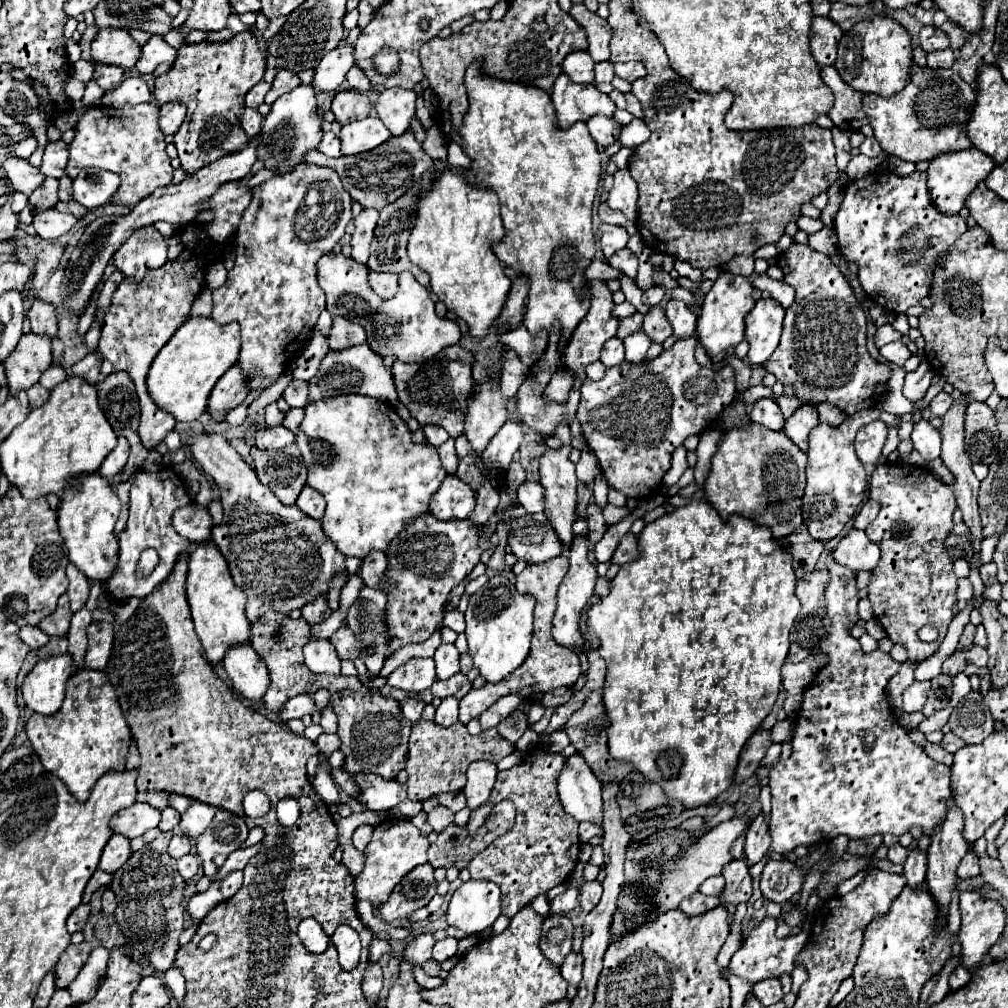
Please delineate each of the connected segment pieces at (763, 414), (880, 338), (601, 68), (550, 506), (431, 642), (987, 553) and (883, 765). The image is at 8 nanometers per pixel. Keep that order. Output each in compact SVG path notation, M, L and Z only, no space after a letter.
M762 397L754 403L750 419L752 419L752 423L758 423L758 425L772 429L772 431L780 431L784 425L778 403L774 399L768 399L768 397Z
M882 325L882 327L878 327L878 331L876 331L876 335L874 335L874 345L876 347L882 347L882 345L886 345L888 341L896 341L896 339L900 339L902 335L898 333L898 331L894 331L890 325Z
M602 61L602 63L596 63L596 77L594 81L596 83L602 83L602 81L612 81L614 79L614 67L610 61Z
M564 421L554 429L554 435L560 441L558 449L546 449L546 453L540 457L540 483L546 489L546 509L544 513L550 517L554 523L554 529L564 545L570 545L574 533L572 533L572 523L578 519L576 515L576 473L574 473L574 463L570 461L570 451L572 451L572 433L570 425Z
M440 622L438 629L426 641L417 644L406 645L394 654L388 657L383 665L379 676L388 677L388 675L396 668L408 661L412 657L432 657L436 649L441 645L441 629L444 627Z
M998 535L986 537L986 539L982 541L982 545L980 545L980 559L982 559L982 563L992 561L992 553L994 553L994 549L996 549L996 541L998 541Z
M834 553L826 557L826 569L830 573L826 587L826 615L830 627L822 643L822 651L828 653L828 665L804 693L802 709L796 717L792 755L786 761L776 763L770 771L772 851L780 855L788 855L800 845L812 847L822 839L832 841L838 835L846 835L848 839L868 839L886 833L904 835L914 825L922 827L924 835L932 837L934 829L946 819L948 799L952 797L950 767L930 759L922 747L914 745L888 705L886 685L900 669L900 663L892 661L890 655L882 651L864 653L858 639L850 635L850 627L858 621L856 577L850 569L834 563L832 555Z

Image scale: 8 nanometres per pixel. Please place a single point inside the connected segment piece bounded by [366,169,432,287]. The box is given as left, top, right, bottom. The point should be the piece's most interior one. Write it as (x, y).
(388, 250)

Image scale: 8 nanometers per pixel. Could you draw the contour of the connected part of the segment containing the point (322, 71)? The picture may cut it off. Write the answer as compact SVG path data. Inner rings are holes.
M342 41L342 45L334 47L330 53L326 53L314 75L314 89L316 91L338 91L348 69L354 65L354 45Z

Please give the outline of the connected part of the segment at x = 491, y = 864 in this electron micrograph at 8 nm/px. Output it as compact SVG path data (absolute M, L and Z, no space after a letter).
M542 745L530 747L520 765L498 771L488 803L470 815L466 825L468 831L478 831L492 807L504 799L510 799L516 805L514 829L480 851L468 865L472 879L490 879L502 889L502 915L506 917L514 917L514 913L518 913L518 909L528 905L534 897L564 883L578 863L578 821L564 813L556 789L556 779L564 765L564 755L550 753Z

